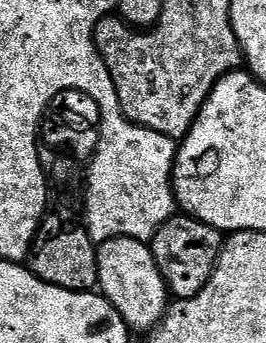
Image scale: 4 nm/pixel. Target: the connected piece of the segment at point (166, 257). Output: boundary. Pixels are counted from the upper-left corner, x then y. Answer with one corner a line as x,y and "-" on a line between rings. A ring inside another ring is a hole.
175,215
159,227
149,242
148,249
154,252
154,261
166,280
166,285
175,293
178,301
187,301
198,294
210,282
218,256
222,253
224,237
217,229
189,215

